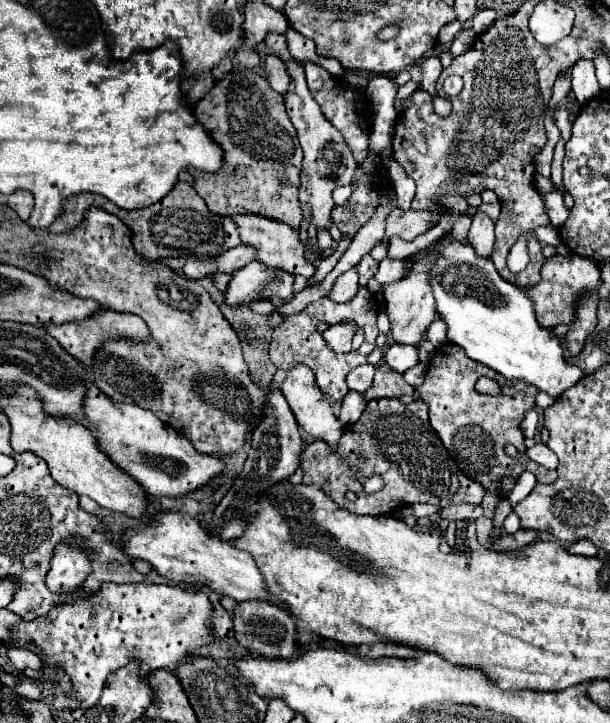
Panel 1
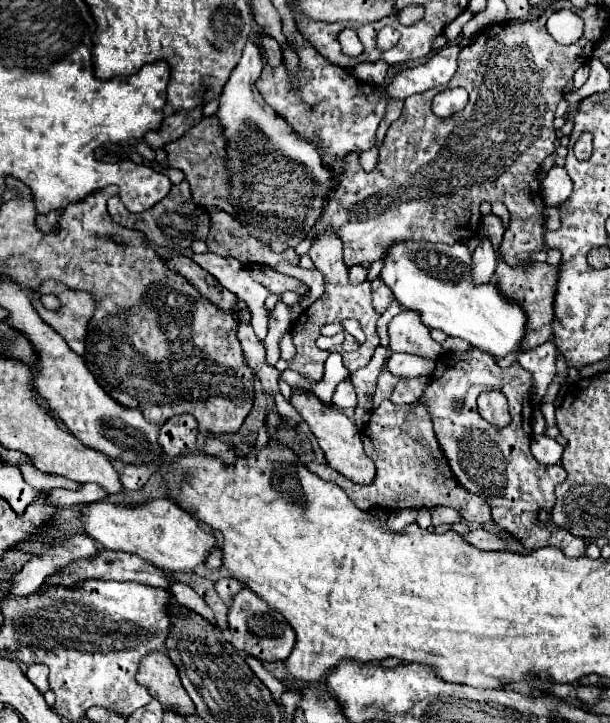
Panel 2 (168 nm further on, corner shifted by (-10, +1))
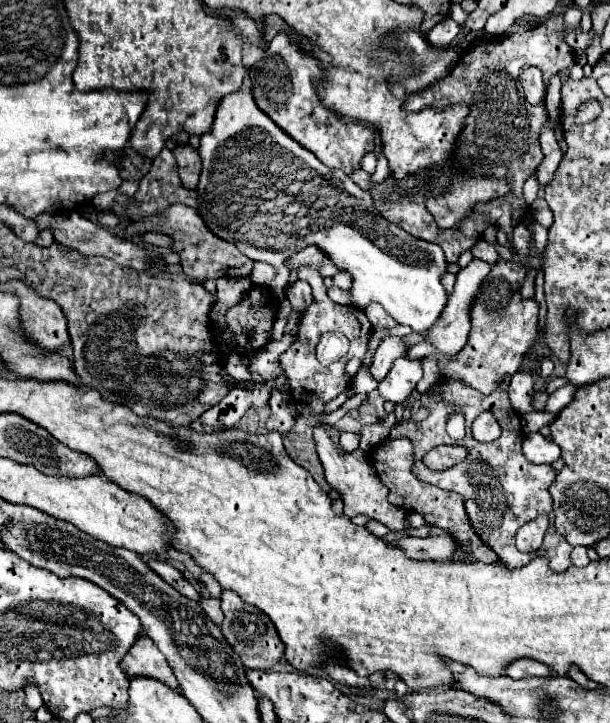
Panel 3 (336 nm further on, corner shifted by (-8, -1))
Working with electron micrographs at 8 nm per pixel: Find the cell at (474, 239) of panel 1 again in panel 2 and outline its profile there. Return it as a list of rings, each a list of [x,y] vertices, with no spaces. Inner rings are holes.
[[[480,237],[476,251],[472,253],[472,281],[490,283],[496,269],[496,253],[486,237]]]

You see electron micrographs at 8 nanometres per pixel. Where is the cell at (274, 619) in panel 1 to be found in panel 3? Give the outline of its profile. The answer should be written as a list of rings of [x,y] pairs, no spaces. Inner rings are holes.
[[[222,591],[220,601],[222,601],[222,611],[224,611],[224,621],[220,625],[222,635],[238,653],[238,657],[242,657],[242,663],[246,663],[248,669],[264,669],[264,671],[272,669],[272,665],[284,655],[284,643],[274,623],[270,621],[270,617],[262,613],[260,609],[256,609],[254,605],[244,603],[240,595],[234,591]]]

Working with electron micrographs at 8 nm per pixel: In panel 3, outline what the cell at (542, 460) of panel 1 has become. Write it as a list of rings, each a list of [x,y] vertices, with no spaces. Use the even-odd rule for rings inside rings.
[[[528,433],[524,437],[522,451],[532,463],[554,463],[560,457],[560,447],[540,433]]]

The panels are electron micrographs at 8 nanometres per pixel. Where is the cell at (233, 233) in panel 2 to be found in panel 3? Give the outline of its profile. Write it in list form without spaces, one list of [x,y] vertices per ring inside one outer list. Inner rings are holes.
[[[172,205],[162,217],[148,217],[148,219],[140,219],[140,221],[132,221],[128,227],[130,233],[144,233],[144,231],[158,231],[158,233],[166,233],[168,237],[174,239],[174,251],[180,253],[182,257],[182,269],[184,273],[198,283],[204,283],[206,279],[218,279],[218,277],[248,277],[254,261],[248,259],[244,253],[238,251],[238,247],[234,247],[234,243],[228,243],[220,237],[214,237],[214,233],[208,229],[208,225],[204,223],[204,219],[200,217],[198,209],[186,207],[186,205]]]

